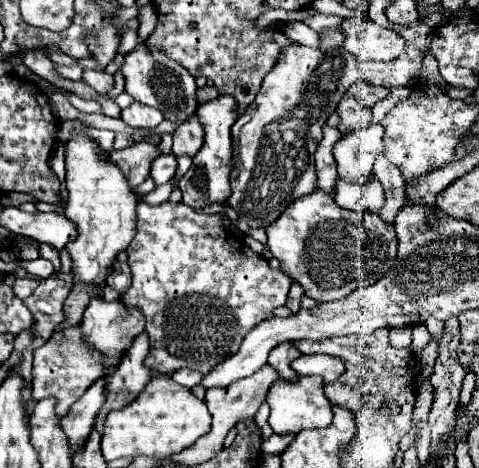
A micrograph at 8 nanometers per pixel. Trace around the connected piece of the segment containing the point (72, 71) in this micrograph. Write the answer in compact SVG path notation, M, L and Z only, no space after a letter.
M79 64L73 65L57 65L55 70L61 76L71 79L73 81L82 81L83 68Z

